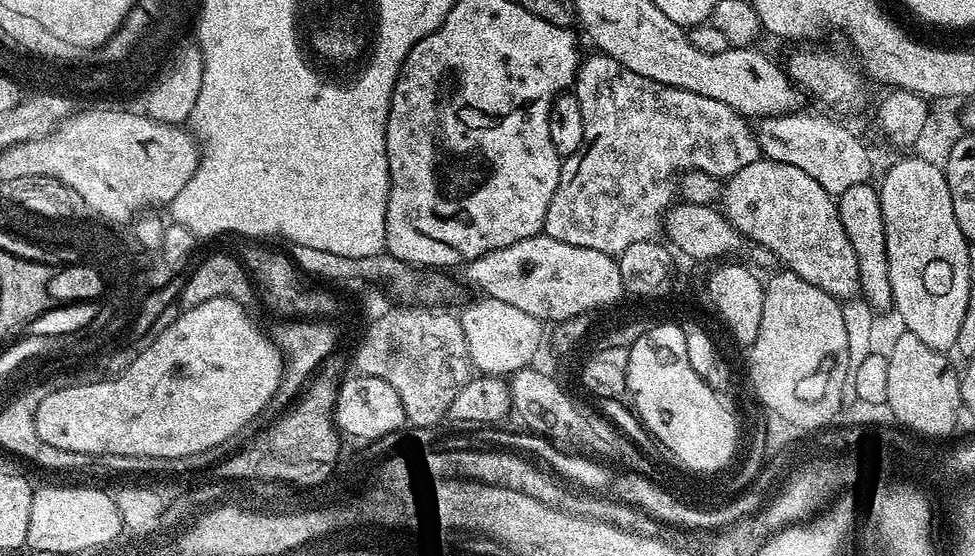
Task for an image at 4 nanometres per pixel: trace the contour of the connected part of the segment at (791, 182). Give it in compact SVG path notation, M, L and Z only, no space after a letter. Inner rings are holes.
M761 158L723 181L719 207L753 245L770 250L787 271L847 302L861 291L860 267L840 221L837 201L798 166Z

